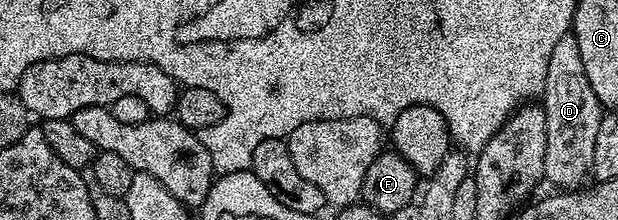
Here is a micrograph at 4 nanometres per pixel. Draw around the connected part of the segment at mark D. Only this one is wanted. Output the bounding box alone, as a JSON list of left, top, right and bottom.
[542,33,602,189]

